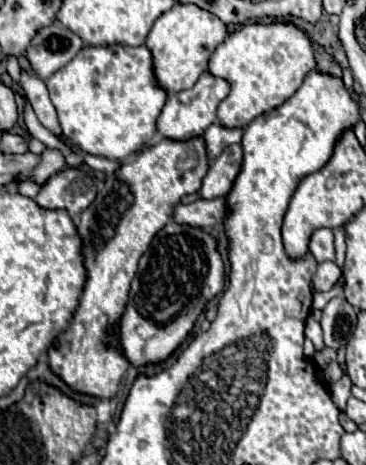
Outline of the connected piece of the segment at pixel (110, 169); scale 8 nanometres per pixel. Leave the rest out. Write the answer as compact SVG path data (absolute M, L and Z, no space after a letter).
M83 155L83 157L85 157L85 163L87 163L93 171L99 171L99 173L103 173L103 175L111 175L111 173L119 171L119 167L121 167L121 163L117 163L117 161L107 161L107 159L103 159L103 157L91 157L91 155Z

